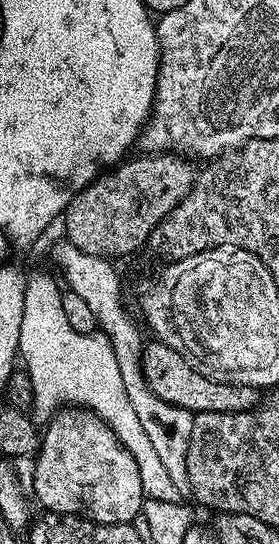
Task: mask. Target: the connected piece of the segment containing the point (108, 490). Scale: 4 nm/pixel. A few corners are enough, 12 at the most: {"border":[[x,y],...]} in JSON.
{"border":[[93,411],[43,428],[31,494],[45,512],[132,523],[134,457]]}

